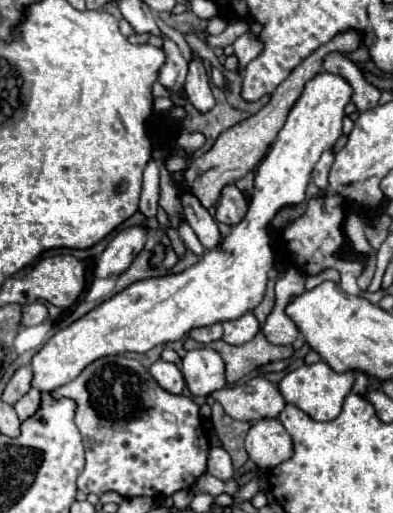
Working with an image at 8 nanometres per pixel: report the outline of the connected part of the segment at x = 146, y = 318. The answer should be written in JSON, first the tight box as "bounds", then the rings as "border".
{"bounds":[32,71,352,393],"border":[[[324,71],[324,73],[318,73],[314,79],[310,79],[306,83],[300,99],[292,107],[282,131],[278,133],[278,137],[274,141],[274,145],[270,147],[268,155],[260,163],[256,177],[254,177],[254,189],[250,195],[248,213],[244,215],[244,219],[238,225],[232,227],[230,235],[226,235],[218,243],[218,247],[206,251],[204,257],[196,265],[192,265],[190,269],[186,269],[182,273],[172,273],[166,277],[150,277],[144,281],[136,281],[130,287],[126,287],[124,291],[120,291],[118,295],[114,295],[112,299],[104,301],[102,305],[98,305],[90,313],[86,313],[82,319],[74,321],[66,329],[58,331],[32,357],[32,371],[34,371],[32,387],[36,387],[40,393],[54,391],[56,387],[62,387],[62,385],[74,381],[86,365],[90,365],[92,361],[96,361],[100,357],[118,355],[118,353],[126,353],[126,351],[146,353],[152,347],[156,347],[158,343],[184,339],[184,335],[188,335],[190,329],[194,329],[194,327],[206,327],[206,325],[222,323],[228,319],[238,319],[248,309],[252,311],[254,307],[258,307],[258,303],[264,297],[266,285],[268,285],[268,277],[270,277],[268,271],[272,271],[272,267],[274,267],[270,223],[280,209],[294,207],[294,205],[304,201],[310,173],[312,173],[316,161],[320,159],[320,155],[324,151],[332,149],[336,139],[342,135],[344,107],[350,103],[350,97],[352,97],[352,87],[338,75]]]}

